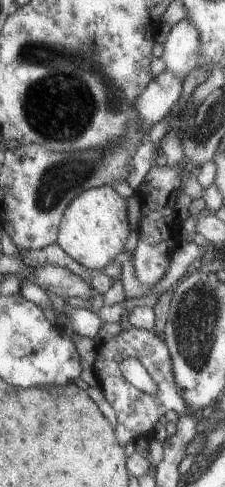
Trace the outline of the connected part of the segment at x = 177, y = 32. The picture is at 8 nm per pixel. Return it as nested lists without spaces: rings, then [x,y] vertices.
[[[185,18],[172,27],[165,43],[162,44],[164,72],[170,71],[176,77],[185,79],[190,71],[194,70],[200,57],[200,37],[196,27]]]

